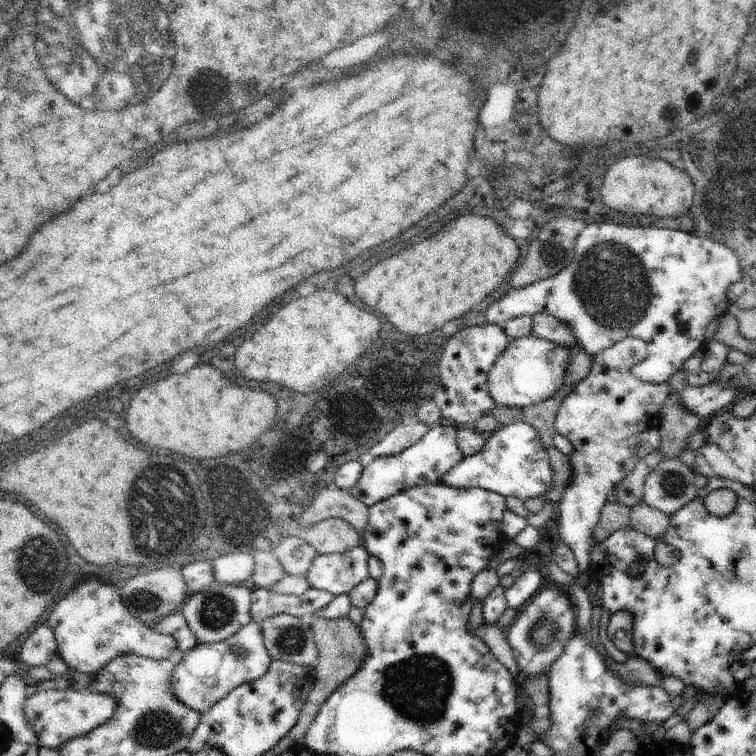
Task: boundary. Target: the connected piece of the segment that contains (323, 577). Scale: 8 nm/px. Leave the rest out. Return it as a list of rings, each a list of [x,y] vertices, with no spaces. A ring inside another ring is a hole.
[[[363,544],[343,554],[319,554],[311,562],[307,582],[315,590],[325,590],[333,596],[345,596],[357,584],[369,578],[367,556],[369,552]]]

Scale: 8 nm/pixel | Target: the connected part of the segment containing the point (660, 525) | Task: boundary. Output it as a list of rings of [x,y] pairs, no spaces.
[[[637,504],[631,508],[629,528],[641,532],[647,538],[653,538],[655,542],[661,542],[661,538],[669,530],[669,518],[659,510],[653,510],[645,504]]]

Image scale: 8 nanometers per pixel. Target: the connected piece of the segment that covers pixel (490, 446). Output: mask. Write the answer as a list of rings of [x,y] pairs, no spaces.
[[[511,422],[493,432],[479,454],[463,458],[463,462],[449,470],[447,476],[441,478],[441,484],[449,488],[481,488],[497,492],[503,498],[515,496],[517,500],[525,502],[529,498],[545,496],[551,490],[553,470],[535,428],[525,422]]]

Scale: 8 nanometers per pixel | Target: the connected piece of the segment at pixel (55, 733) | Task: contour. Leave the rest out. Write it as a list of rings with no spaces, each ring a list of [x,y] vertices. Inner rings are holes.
[[[37,690],[23,704],[23,714],[27,724],[31,726],[39,748],[59,750],[61,744],[71,742],[75,738],[85,738],[91,730],[105,724],[117,710],[119,700],[111,694],[95,694],[89,690]]]

